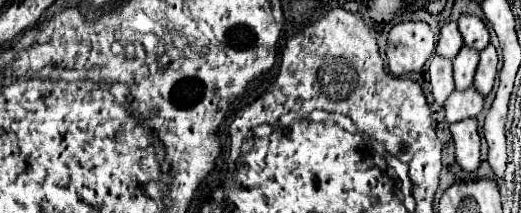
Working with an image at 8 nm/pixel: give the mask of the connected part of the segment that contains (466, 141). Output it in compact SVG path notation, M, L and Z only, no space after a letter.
M463 119L449 127L455 143L455 161L465 173L479 169L479 133L477 119Z

